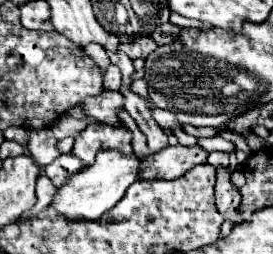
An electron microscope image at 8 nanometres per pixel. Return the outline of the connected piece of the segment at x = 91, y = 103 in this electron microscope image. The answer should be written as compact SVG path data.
M102 91L96 97L86 97L82 109L86 117L92 117L104 125L118 123L118 107L124 105L124 97L118 91Z

